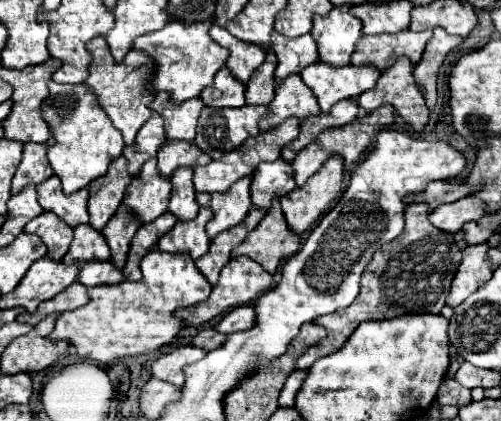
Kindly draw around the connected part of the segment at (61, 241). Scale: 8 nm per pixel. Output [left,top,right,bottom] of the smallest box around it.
[25,211,73,259]

